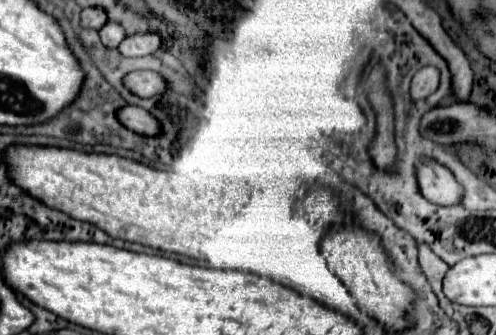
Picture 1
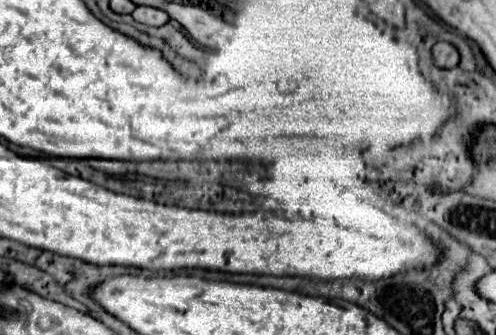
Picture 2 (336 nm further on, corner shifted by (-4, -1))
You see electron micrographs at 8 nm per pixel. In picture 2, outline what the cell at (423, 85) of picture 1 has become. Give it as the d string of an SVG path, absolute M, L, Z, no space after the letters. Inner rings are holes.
M438 41L432 47L432 57L434 57L434 65L438 69L452 69L460 61L460 55L458 55L456 47L450 45L450 43L446 43L446 41Z

